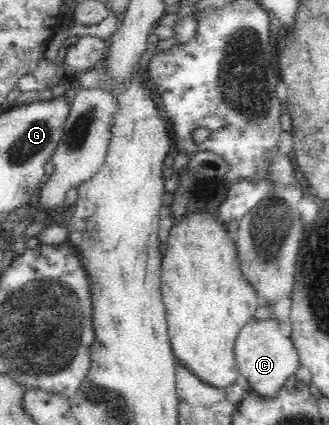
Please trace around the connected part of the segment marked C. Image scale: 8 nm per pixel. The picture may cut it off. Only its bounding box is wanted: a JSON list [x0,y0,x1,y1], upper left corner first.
[234,319,299,399]

